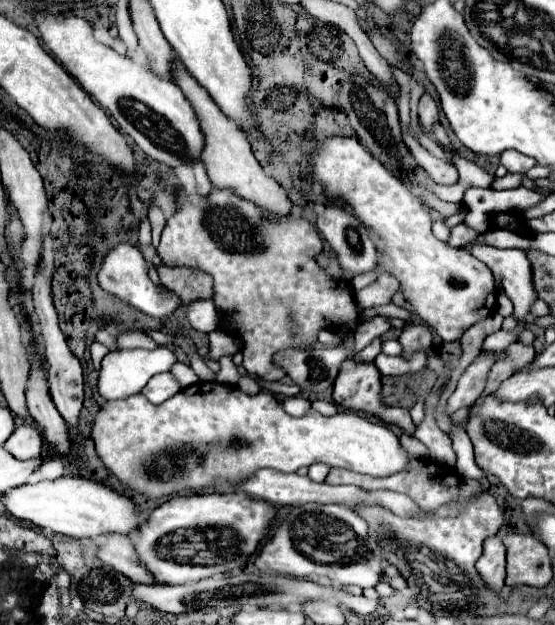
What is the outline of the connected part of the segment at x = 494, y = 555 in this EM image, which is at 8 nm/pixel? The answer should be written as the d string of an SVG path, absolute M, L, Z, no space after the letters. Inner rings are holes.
M493 535L483 543L483 555L477 561L477 571L483 581L499 591L505 581L505 545L499 535Z

